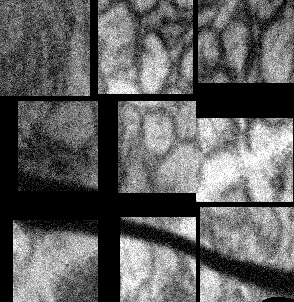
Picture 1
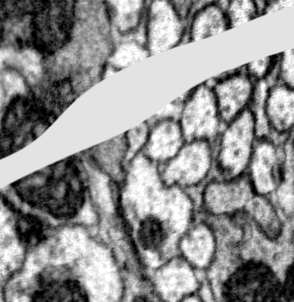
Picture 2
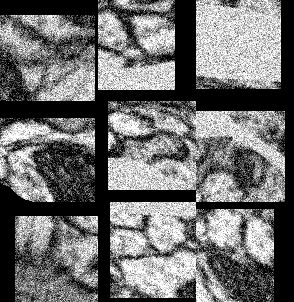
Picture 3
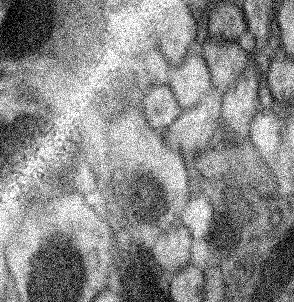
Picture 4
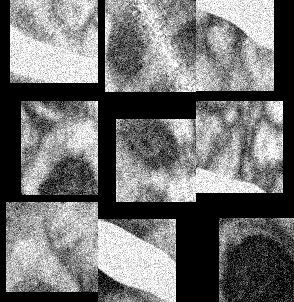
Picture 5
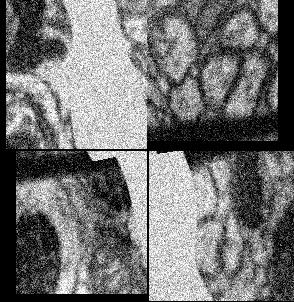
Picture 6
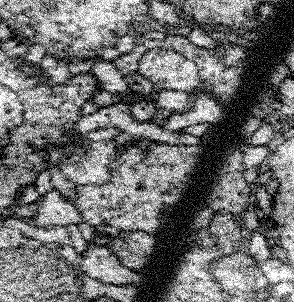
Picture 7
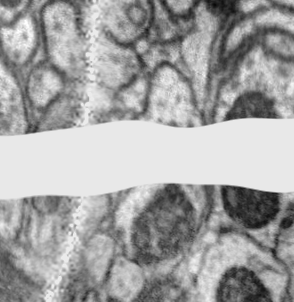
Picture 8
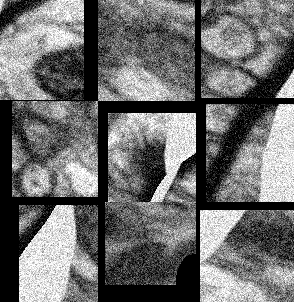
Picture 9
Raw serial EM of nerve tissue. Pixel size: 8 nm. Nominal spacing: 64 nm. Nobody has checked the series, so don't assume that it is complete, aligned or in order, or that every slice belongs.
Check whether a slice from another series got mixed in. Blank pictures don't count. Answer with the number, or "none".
7

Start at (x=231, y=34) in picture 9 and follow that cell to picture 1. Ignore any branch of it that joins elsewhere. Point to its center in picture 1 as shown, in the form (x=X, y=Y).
(x=155, y=64)

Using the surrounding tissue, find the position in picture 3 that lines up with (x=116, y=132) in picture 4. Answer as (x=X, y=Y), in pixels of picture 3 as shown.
(x=127, y=282)

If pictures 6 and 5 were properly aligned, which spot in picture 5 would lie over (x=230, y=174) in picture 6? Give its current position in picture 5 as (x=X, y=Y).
(x=112, y=29)

